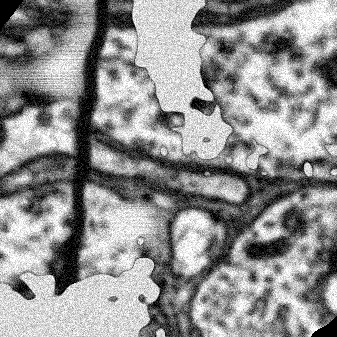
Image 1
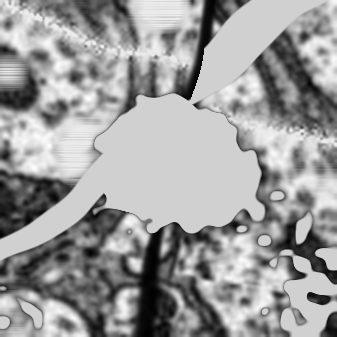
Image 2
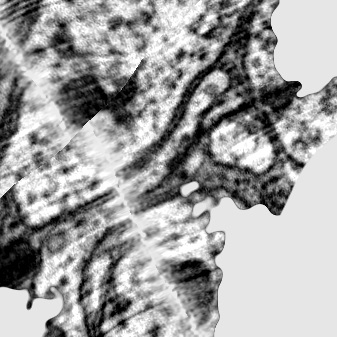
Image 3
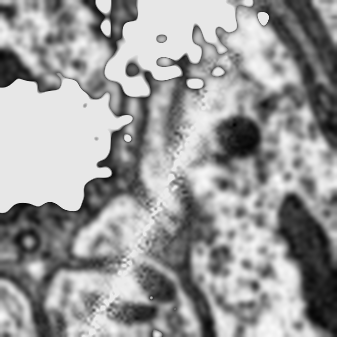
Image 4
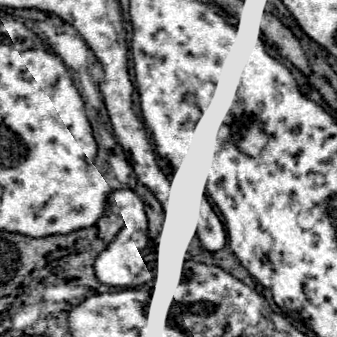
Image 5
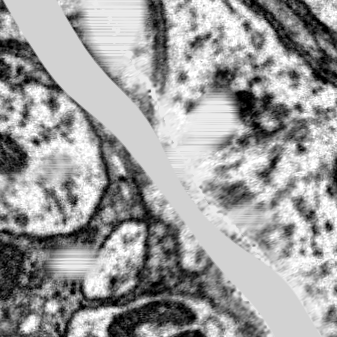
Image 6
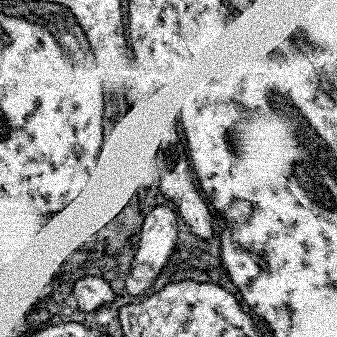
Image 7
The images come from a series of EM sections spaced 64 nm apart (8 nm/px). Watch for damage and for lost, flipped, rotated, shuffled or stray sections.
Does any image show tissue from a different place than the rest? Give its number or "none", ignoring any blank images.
none

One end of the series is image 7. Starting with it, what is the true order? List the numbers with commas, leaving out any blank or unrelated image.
7, 4, 2, 6, 5, 3, 1

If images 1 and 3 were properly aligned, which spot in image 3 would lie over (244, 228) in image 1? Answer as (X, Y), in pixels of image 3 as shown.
(254, 92)

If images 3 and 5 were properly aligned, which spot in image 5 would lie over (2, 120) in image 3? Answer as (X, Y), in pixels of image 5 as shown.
(273, 43)

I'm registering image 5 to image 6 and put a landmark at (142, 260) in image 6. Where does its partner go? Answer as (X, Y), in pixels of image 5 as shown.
(141, 221)

